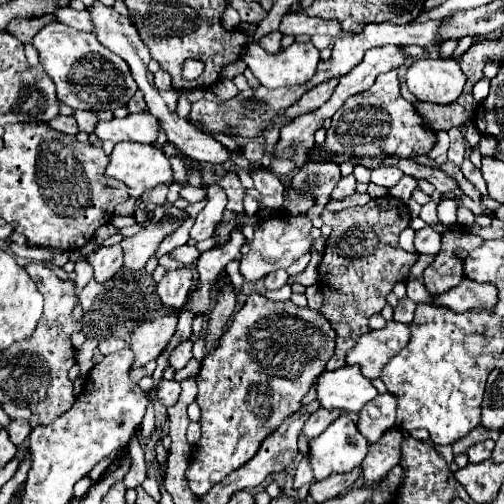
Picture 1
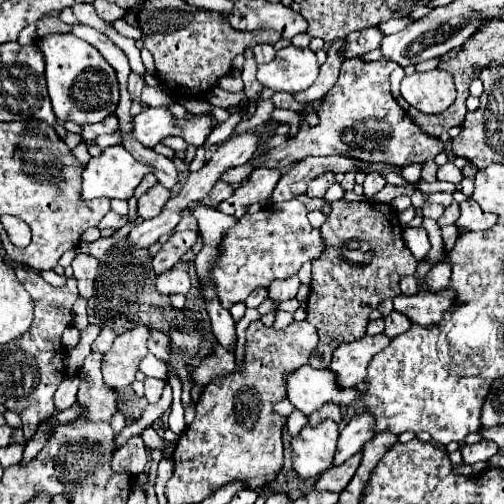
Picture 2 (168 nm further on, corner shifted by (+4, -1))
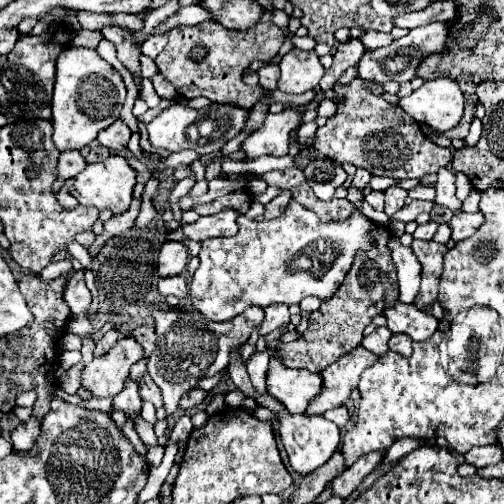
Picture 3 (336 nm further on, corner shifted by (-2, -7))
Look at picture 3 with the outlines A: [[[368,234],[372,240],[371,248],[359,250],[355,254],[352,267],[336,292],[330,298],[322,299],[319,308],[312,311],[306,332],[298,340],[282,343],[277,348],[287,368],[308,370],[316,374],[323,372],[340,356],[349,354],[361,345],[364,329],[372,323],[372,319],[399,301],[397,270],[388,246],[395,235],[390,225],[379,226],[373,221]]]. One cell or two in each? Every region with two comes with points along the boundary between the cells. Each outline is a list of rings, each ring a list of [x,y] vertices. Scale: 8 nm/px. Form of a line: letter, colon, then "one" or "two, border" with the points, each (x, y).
A: one

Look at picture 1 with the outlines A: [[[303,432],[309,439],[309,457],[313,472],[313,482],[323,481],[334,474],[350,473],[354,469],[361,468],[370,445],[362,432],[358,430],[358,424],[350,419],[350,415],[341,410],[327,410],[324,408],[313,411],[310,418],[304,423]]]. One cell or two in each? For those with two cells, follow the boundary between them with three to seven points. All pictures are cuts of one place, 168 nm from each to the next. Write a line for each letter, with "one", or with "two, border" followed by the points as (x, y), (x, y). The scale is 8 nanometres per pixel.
A: two, border (341, 412), (321, 433), (310, 440)

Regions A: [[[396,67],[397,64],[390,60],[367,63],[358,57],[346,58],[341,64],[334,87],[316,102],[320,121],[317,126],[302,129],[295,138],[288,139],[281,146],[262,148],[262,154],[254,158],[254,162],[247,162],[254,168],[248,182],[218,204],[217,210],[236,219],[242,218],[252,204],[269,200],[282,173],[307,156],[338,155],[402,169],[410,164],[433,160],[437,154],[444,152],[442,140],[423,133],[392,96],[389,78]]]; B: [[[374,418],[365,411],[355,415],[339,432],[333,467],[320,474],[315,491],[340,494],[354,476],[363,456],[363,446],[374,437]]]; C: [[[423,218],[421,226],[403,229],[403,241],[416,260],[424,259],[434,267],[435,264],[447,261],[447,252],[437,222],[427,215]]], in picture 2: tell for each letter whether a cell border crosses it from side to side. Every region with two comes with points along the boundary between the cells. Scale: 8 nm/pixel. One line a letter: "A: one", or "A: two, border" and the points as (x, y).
A: two, border (254, 169), (263, 166), (275, 168), (282, 172)
B: two, border (362, 451), (359, 450), (339, 465), (333, 467)
C: two, border (422, 224), (426, 230), (430, 245), (428, 252), (423, 258)

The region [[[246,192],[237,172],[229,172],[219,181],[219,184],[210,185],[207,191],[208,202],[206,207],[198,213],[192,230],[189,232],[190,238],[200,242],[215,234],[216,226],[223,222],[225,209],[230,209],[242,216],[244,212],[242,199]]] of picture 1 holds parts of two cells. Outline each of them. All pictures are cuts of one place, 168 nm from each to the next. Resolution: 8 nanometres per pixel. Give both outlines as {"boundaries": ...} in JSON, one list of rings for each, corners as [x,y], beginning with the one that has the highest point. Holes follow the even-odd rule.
{"boundaries":[[[[237,172],[227,173],[222,180],[219,181],[220,187],[225,189],[228,197],[227,209],[234,211],[239,216],[243,215],[244,205],[242,205],[242,199],[246,195],[246,188],[238,177]]],[[[220,184],[210,185],[207,191],[206,207],[198,213],[196,221],[189,232],[190,238],[196,242],[207,240],[215,234],[218,223],[223,222],[223,214],[228,203],[225,189]]]]}

